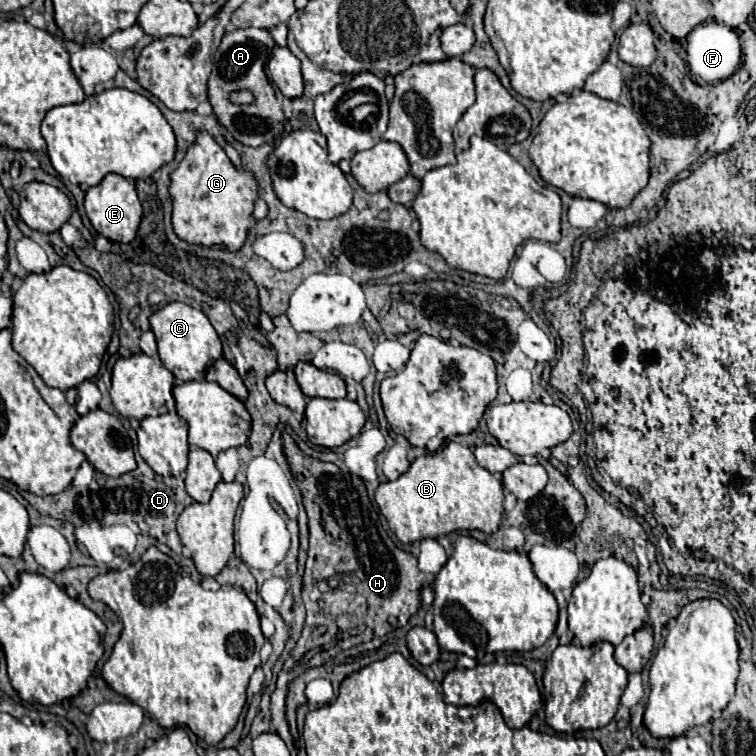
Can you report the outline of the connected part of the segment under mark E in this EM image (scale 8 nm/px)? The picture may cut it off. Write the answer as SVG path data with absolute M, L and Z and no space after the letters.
M114 173L106 175L102 179L102 183L98 183L96 187L90 187L86 191L84 205L86 205L86 215L98 235L104 235L106 239L110 239L114 243L130 243L136 237L136 231L142 221L142 205L140 205L134 185L128 179L114 175Z

